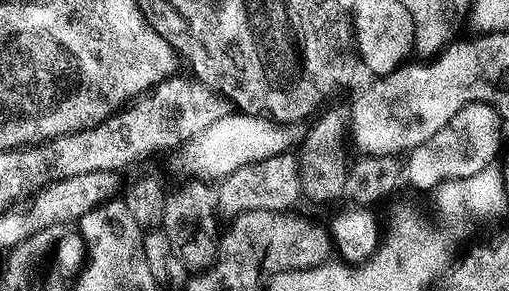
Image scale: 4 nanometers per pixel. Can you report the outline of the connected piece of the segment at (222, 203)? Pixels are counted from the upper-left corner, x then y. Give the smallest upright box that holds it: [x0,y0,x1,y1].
[215,153,301,221]

